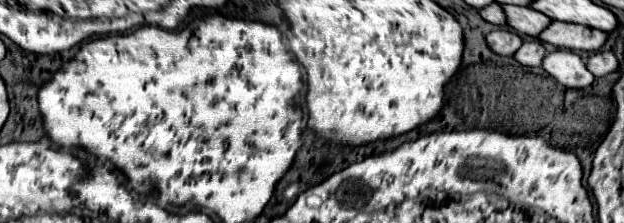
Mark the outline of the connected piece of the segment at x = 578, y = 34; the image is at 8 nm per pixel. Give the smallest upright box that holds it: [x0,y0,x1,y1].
[539,22,607,52]

